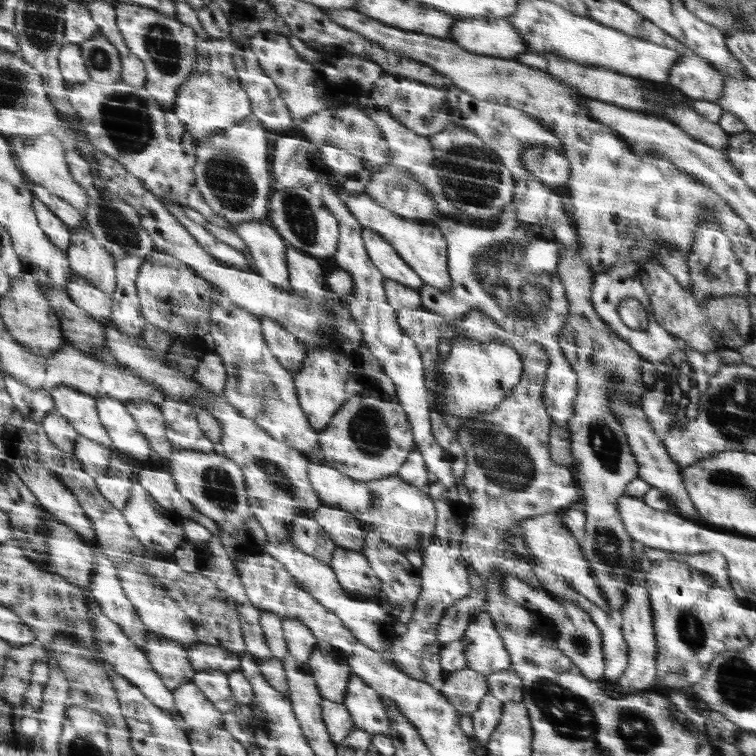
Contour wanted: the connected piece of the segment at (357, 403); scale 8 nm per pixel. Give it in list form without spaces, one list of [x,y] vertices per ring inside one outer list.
[[[374,392],[353,396],[339,408],[328,427],[319,431],[320,450],[326,464],[359,481],[396,475],[418,447],[410,418],[399,400]]]

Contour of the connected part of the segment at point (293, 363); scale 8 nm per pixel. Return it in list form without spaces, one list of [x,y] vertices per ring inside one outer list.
[[[260,318],[260,321],[267,344],[279,359],[279,363],[291,373],[297,373],[309,350],[307,345],[290,334],[280,323],[268,318]]]

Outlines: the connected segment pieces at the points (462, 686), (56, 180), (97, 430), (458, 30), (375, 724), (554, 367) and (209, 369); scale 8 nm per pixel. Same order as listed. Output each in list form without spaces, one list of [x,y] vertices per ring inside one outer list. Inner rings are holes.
[[[462,668],[454,670],[444,679],[440,692],[447,697],[458,712],[463,716],[471,715],[479,708],[484,696],[490,692],[487,678],[474,669]]]
[[[24,135],[12,137],[11,143],[20,168],[29,183],[42,184],[44,188],[48,188],[50,192],[58,194],[62,200],[66,200],[68,205],[80,212],[86,211],[87,205],[90,203],[88,200],[90,192],[84,190],[71,176],[66,161],[68,148],[63,141],[54,135],[36,136],[36,138]]]
[[[67,386],[50,391],[55,396],[56,408],[79,435],[112,448],[107,428],[100,422],[95,397]]]
[[[507,17],[487,19],[459,18],[452,30],[452,42],[468,52],[505,59],[528,54],[530,45]]]
[[[351,675],[348,679],[343,705],[348,709],[356,728],[367,730],[372,736],[390,732],[391,720],[387,705],[376,690],[358,676]]]
[[[512,208],[504,212],[494,230],[454,224],[452,220],[442,220],[435,226],[440,228],[440,233],[447,240],[451,285],[444,291],[425,282],[419,292],[422,305],[448,322],[460,321],[471,310],[478,310],[502,328],[543,345],[549,360],[552,360],[547,370],[548,384],[544,400],[552,420],[556,421],[557,426],[565,427],[575,415],[578,385],[575,370],[572,370],[563,349],[558,346],[558,336],[571,318],[571,306],[557,272],[562,253],[559,240],[546,226],[516,220]]]
[[[206,351],[201,356],[198,370],[192,376],[204,389],[222,395],[227,384],[227,369],[222,357],[216,352]]]

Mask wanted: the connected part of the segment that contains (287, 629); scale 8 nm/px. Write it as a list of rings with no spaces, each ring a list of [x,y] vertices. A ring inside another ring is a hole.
[[[285,619],[283,633],[287,642],[287,652],[294,660],[307,662],[311,659],[318,646],[318,638],[303,621]]]

